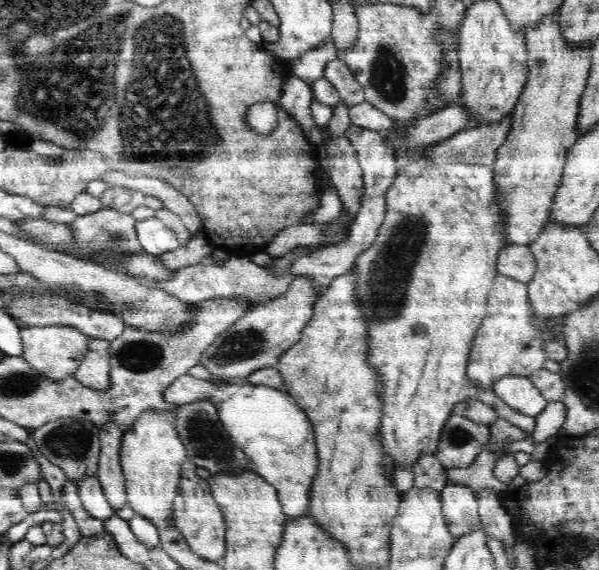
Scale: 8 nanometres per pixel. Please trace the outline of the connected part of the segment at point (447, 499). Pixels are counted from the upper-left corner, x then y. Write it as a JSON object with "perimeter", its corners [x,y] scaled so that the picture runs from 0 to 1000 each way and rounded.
{"perimeter":[[[748,846],[735,867],[746,925],[761,947],[790,928],[803,928],[795,865],[780,851]]]}

